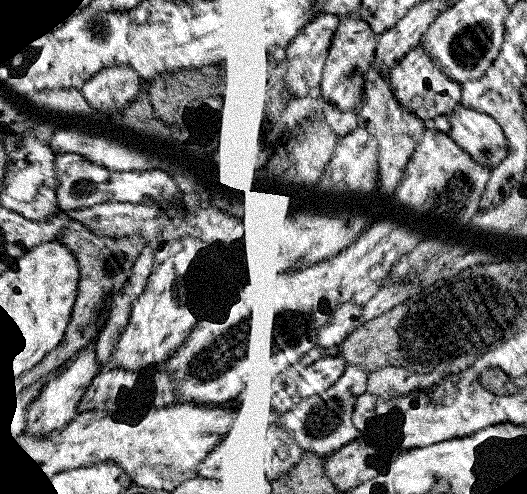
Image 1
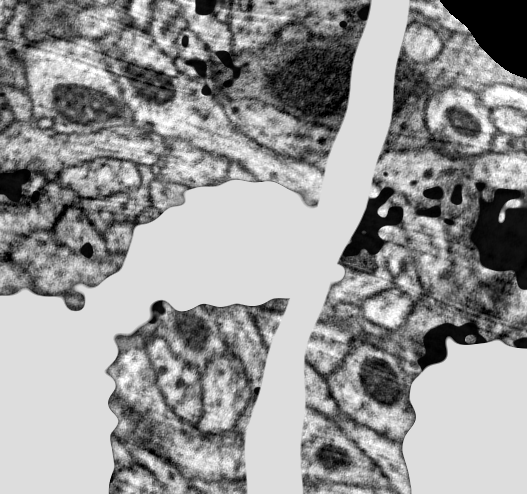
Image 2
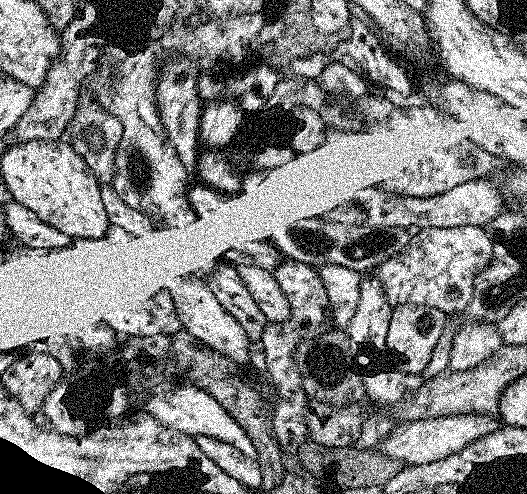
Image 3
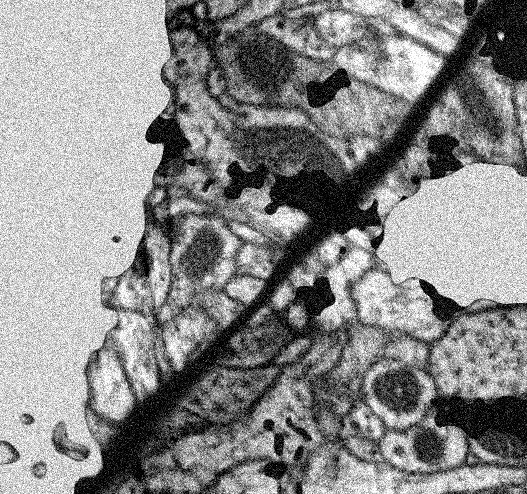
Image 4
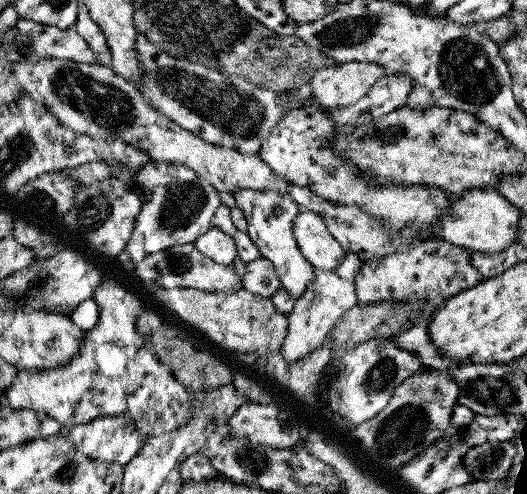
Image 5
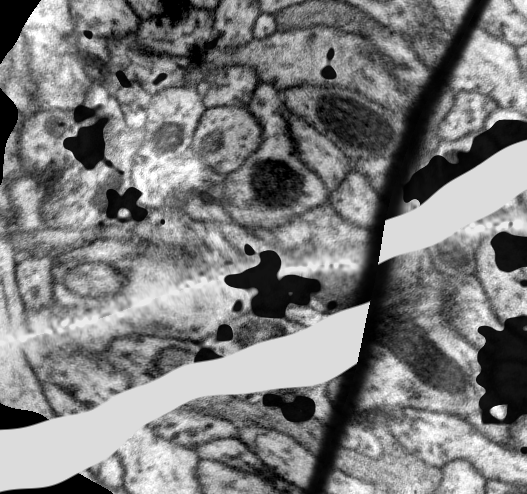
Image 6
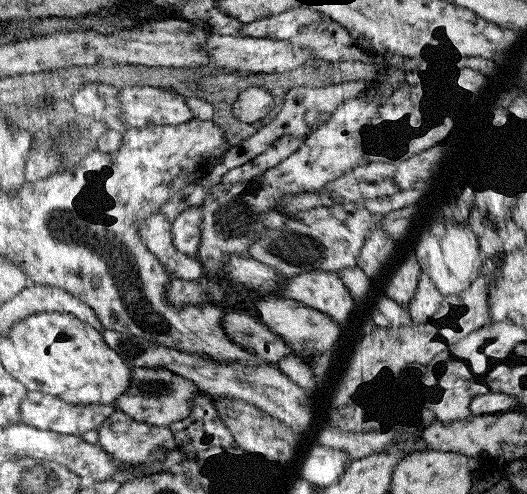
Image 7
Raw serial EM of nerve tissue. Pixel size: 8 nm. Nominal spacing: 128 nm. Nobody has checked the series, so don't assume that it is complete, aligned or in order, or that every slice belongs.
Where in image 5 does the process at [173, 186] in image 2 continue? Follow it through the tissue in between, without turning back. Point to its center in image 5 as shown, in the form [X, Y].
[216, 245]

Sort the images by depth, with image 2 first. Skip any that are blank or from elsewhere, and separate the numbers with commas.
2, 1, 5, 4, 6, 7, 3

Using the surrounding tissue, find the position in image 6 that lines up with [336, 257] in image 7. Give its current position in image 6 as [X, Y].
[325, 216]

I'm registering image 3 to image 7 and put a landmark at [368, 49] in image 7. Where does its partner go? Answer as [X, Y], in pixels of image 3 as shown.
[428, 40]

